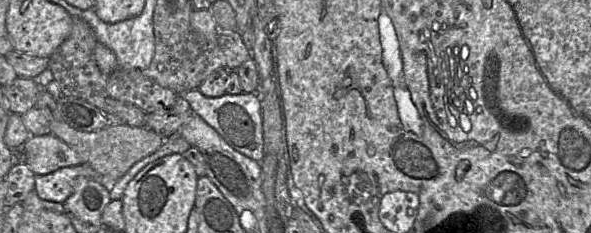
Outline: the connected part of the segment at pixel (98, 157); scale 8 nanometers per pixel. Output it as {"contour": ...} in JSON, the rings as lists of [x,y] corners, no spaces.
{"contour":[[[41,88],[37,95],[35,107],[46,116],[51,133],[66,143],[82,159],[83,164],[92,167],[101,174],[106,181],[105,186],[115,183],[136,162],[157,151],[164,142],[162,136],[148,127],[134,127],[128,125],[107,125],[106,127],[93,131],[82,132],[69,126],[62,118],[57,106],[57,101],[52,95]]]}

